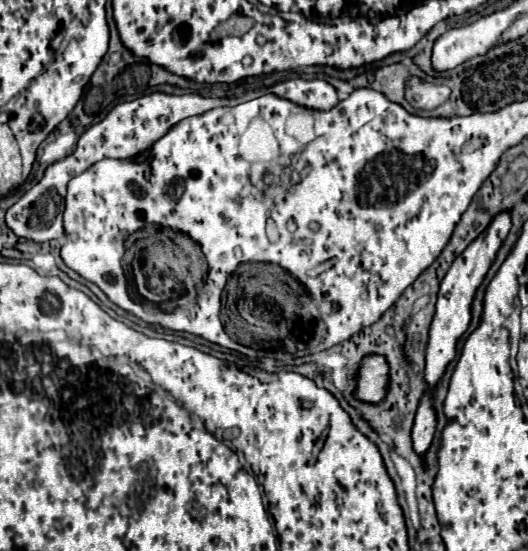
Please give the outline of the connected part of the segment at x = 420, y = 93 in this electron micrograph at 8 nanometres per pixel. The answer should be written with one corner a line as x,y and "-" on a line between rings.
410,78
408,90
406,90
406,100
410,102
412,108
434,110
450,98
450,92
452,90
448,86
436,86
436,84
422,82
418,78

